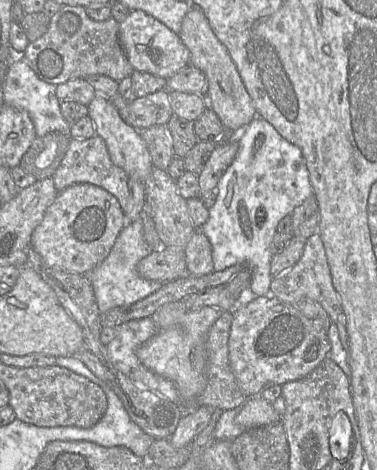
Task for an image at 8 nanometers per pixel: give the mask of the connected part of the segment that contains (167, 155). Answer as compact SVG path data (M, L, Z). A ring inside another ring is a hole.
M154 125L139 131L146 143L153 166L167 171L175 156L172 137L167 125Z

